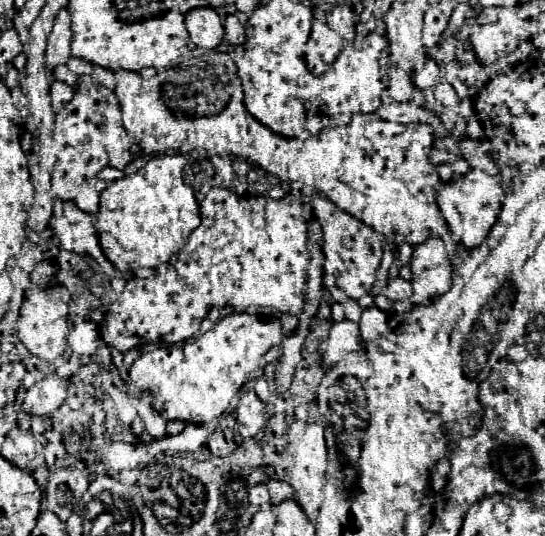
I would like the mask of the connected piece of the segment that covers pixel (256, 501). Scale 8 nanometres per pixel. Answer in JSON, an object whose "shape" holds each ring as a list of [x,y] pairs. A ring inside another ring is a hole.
{"shape":[[[258,483],[258,485],[252,487],[252,491],[250,491],[250,503],[254,507],[264,507],[264,505],[270,503],[270,493],[268,493],[268,489],[266,489],[264,483]]]}

